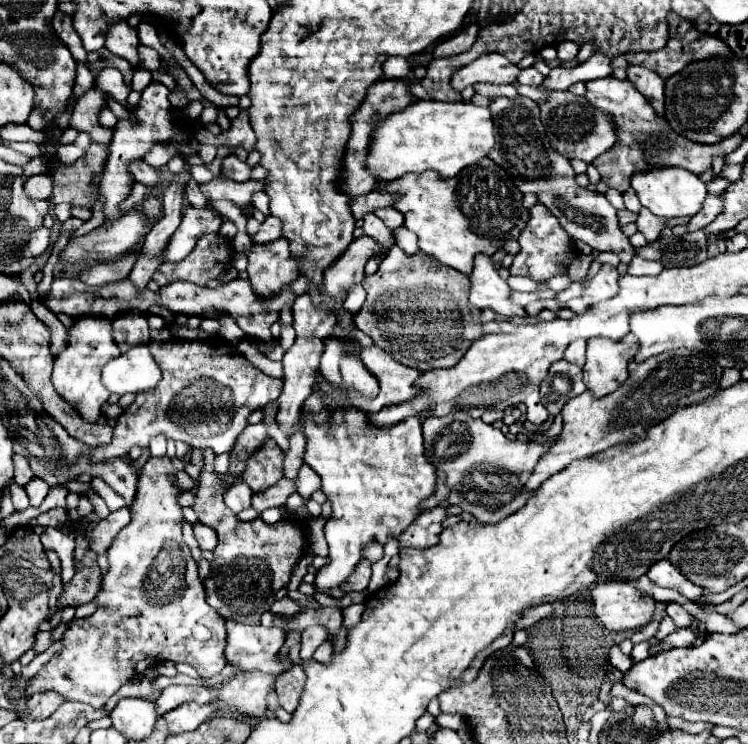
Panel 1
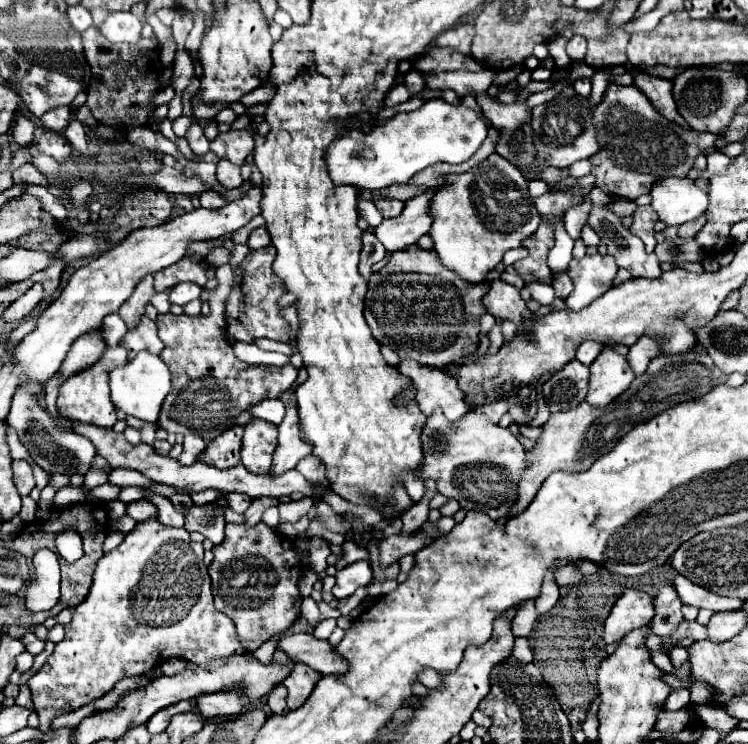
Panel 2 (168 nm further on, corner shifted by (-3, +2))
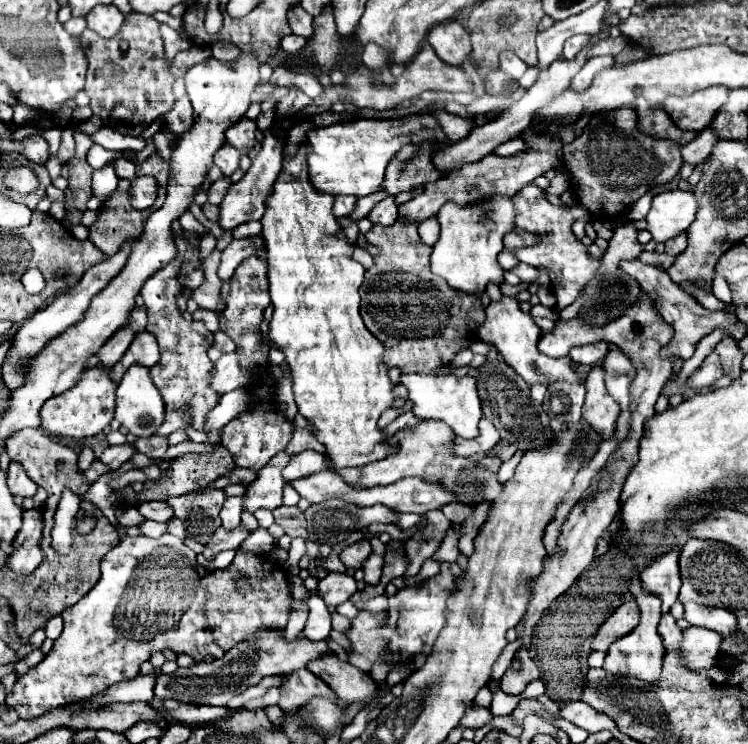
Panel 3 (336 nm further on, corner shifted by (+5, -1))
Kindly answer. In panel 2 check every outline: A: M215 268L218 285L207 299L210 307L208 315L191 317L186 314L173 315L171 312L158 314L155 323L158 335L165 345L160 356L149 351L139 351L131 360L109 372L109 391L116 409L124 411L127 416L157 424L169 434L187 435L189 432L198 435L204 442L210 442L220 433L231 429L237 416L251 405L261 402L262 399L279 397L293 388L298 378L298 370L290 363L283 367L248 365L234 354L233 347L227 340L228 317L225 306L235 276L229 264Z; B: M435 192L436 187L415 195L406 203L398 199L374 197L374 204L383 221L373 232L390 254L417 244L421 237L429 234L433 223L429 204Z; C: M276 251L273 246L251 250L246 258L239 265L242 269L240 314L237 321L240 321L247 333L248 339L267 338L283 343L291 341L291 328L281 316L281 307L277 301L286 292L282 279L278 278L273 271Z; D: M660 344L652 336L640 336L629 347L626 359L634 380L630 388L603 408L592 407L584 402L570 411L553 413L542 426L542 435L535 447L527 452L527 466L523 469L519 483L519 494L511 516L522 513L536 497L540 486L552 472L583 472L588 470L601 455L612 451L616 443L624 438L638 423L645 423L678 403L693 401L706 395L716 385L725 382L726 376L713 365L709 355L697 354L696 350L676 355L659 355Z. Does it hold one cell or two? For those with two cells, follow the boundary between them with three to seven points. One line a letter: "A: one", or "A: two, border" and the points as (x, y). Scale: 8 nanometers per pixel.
A: two, border (158, 356), (170, 371), (170, 389), (162, 401), (156, 420), (157, 423)
B: two, border (405, 203), (399, 214), (383, 219)
C: one
D: two, border (658, 355), (646, 367), (636, 377)

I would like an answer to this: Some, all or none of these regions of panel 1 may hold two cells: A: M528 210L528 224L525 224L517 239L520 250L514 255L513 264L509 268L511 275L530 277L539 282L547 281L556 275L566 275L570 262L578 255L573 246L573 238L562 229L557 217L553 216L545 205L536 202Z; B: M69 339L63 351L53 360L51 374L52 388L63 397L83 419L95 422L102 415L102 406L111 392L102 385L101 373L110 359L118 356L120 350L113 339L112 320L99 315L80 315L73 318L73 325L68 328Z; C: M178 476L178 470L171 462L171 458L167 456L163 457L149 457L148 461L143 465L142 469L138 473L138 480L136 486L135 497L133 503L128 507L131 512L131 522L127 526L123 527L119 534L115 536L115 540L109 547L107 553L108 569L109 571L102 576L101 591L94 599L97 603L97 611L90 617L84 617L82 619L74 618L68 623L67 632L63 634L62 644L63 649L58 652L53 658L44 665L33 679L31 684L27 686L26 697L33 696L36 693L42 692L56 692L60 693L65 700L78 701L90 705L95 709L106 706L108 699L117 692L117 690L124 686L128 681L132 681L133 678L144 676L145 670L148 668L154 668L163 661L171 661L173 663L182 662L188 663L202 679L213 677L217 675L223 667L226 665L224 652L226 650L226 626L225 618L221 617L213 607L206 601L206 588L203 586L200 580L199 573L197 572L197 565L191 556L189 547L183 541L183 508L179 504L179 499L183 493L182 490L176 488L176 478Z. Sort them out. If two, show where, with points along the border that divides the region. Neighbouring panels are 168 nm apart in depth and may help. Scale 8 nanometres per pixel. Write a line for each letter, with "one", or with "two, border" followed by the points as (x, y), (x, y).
A: one
B: one
C: one

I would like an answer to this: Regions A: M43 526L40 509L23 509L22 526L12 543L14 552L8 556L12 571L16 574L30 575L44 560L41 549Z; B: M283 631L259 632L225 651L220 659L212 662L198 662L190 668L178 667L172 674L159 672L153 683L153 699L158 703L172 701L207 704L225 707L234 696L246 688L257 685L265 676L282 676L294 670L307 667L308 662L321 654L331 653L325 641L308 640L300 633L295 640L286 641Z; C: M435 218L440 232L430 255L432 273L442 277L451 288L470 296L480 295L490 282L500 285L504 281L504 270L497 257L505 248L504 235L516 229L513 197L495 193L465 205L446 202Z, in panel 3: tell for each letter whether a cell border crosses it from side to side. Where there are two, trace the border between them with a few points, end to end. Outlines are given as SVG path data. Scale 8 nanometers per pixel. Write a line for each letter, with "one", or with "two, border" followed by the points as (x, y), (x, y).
A: one
B: one
C: one

